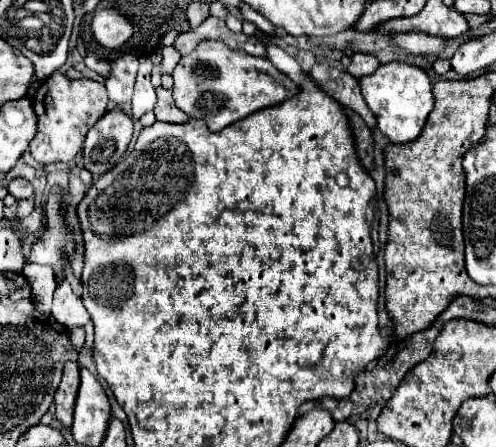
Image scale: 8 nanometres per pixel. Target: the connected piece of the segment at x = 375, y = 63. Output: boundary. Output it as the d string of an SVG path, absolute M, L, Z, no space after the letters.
M357 52L357 54L353 54L353 56L343 56L341 62L343 62L343 68L345 68L351 76L355 76L355 78L363 78L363 76L367 76L367 74L373 74L373 70L381 66L381 62L379 62L375 56L363 54L363 52Z

